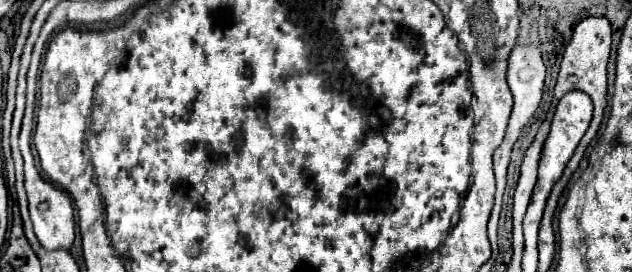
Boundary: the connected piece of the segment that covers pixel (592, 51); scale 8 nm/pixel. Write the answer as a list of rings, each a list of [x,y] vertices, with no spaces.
[[[586,17],[582,19],[576,29],[574,29],[574,35],[572,35],[572,41],[568,43],[564,55],[562,55],[562,63],[560,63],[560,73],[558,75],[564,75],[562,77],[562,89],[566,91],[584,91],[586,95],[590,95],[592,103],[594,103],[594,117],[592,117],[592,123],[590,123],[590,129],[586,131],[586,135],[582,137],[576,153],[572,155],[572,159],[568,161],[568,167],[562,175],[562,179],[556,183],[556,187],[552,189],[552,193],[556,193],[556,189],[566,189],[572,173],[576,171],[576,167],[580,165],[582,157],[584,157],[584,151],[588,147],[588,143],[596,137],[598,133],[598,127],[602,123],[602,117],[604,117],[604,109],[606,109],[606,91],[608,91],[608,77],[606,77],[606,67],[608,67],[608,57],[610,57],[610,45],[612,45],[612,25],[606,17]]]

